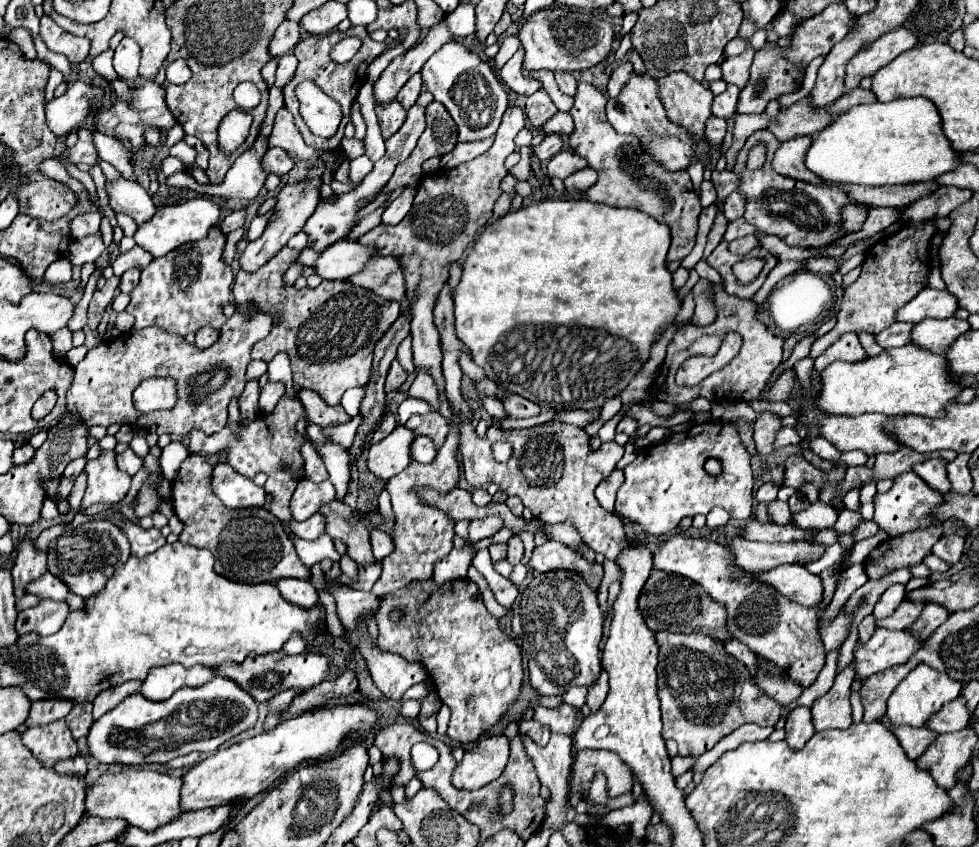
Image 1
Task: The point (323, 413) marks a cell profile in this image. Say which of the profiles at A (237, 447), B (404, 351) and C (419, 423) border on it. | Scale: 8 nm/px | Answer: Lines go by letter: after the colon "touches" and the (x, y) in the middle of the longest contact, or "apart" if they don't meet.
A: touches (304, 408)
B: apart
C: apart

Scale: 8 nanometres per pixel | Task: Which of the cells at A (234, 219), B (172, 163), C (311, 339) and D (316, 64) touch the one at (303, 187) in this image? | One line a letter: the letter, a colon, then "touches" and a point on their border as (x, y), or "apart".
A: apart
B: apart
C: touches (263, 264)
D: touches (330, 149)

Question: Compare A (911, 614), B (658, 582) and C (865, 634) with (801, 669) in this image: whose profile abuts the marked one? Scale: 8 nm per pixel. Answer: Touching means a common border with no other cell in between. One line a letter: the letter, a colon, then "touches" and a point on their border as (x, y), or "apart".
A: apart
B: touches (705, 591)
C: apart

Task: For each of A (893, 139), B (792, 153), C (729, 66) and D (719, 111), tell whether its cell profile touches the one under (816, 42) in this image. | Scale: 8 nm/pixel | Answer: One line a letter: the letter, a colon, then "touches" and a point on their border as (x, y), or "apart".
A: apart
B: apart
C: touches (749, 71)
D: touches (737, 101)

